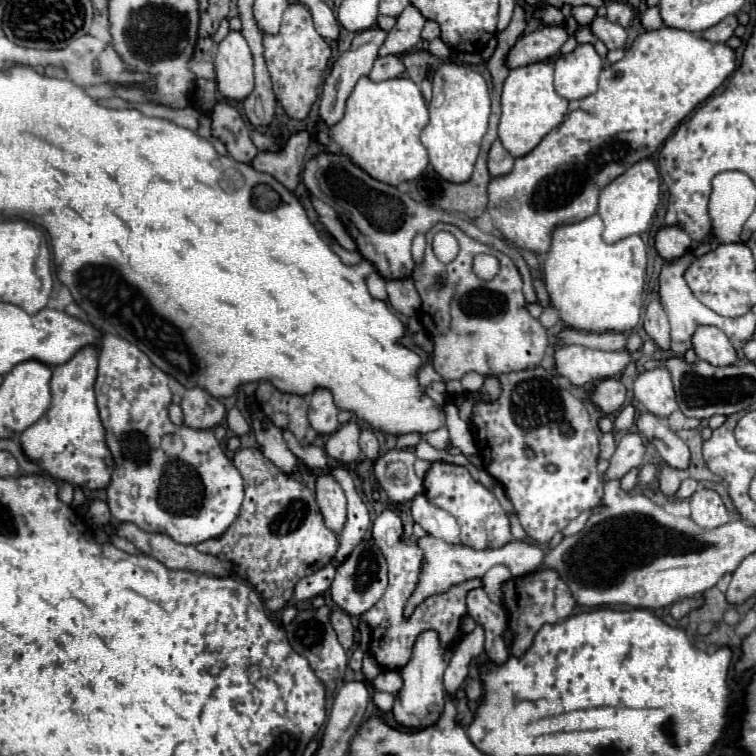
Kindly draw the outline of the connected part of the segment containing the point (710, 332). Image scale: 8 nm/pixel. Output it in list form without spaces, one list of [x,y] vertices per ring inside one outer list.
[[[700,326],[692,336],[692,344],[698,358],[712,366],[728,366],[736,362],[736,350],[720,328]]]

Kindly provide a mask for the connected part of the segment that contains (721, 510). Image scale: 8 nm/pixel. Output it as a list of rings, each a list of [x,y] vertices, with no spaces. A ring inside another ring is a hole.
[[[698,490],[690,500],[690,508],[692,520],[700,528],[718,528],[720,524],[726,524],[730,520],[720,494],[714,490]]]

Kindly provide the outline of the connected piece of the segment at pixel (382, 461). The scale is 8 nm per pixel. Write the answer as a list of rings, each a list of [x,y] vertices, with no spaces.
[[[390,450],[374,462],[374,474],[392,502],[410,502],[424,494],[422,478],[414,474],[414,460],[408,450]]]

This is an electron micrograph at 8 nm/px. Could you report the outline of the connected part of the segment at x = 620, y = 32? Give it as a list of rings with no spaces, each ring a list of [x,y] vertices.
[[[594,18],[594,22],[590,24],[594,34],[606,44],[608,50],[616,50],[616,48],[624,48],[626,46],[626,30],[616,24],[616,22],[610,22],[606,18]]]

